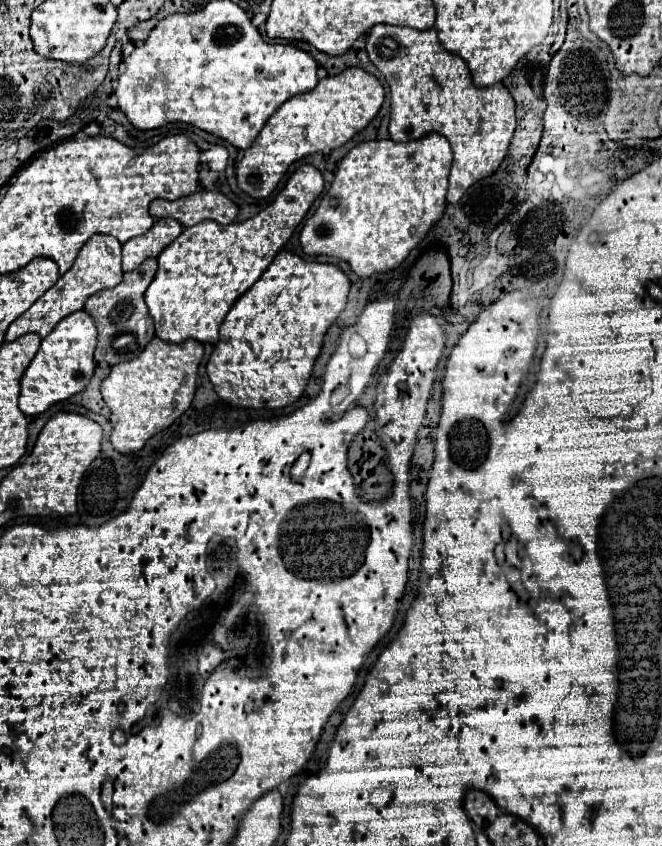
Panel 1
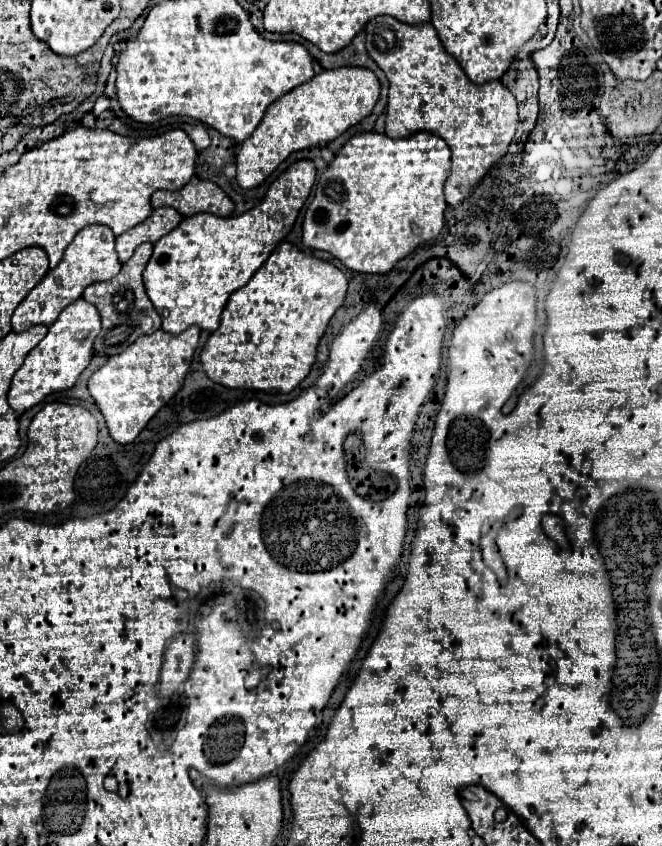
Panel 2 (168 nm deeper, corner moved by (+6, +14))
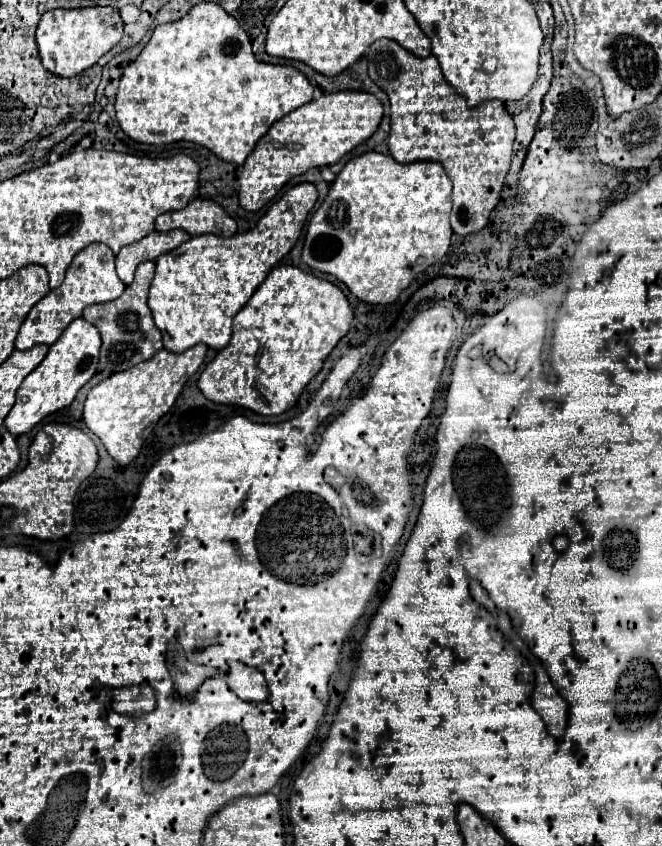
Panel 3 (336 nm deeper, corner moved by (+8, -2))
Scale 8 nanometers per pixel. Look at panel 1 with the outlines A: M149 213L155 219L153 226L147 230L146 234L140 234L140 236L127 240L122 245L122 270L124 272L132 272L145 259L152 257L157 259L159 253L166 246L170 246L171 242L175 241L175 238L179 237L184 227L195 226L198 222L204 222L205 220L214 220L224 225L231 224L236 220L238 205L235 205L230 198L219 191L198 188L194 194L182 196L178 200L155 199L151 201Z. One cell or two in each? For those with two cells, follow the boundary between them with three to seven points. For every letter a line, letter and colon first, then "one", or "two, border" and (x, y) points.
A: two, border (155, 220), (161, 217), (172, 217), (184, 226)

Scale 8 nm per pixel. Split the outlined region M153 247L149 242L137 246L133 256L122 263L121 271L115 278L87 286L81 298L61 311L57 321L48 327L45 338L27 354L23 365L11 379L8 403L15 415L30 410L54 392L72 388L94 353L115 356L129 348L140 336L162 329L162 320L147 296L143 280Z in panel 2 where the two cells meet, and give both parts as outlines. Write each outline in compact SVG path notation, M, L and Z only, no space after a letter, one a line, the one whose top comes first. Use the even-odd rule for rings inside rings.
M149 242L137 246L133 256L122 263L121 271L115 278L95 282L83 291L82 298L93 304L101 317L102 329L94 342L94 353L102 353L106 357L115 356L129 348L140 336L162 329L162 320L147 296L143 280L143 272L151 259L153 247L154 245Z
M81 297L67 305L57 321L48 327L45 338L27 354L23 365L11 379L8 403L15 415L30 410L54 392L72 388L94 356L94 342L101 329L101 317L93 304Z

